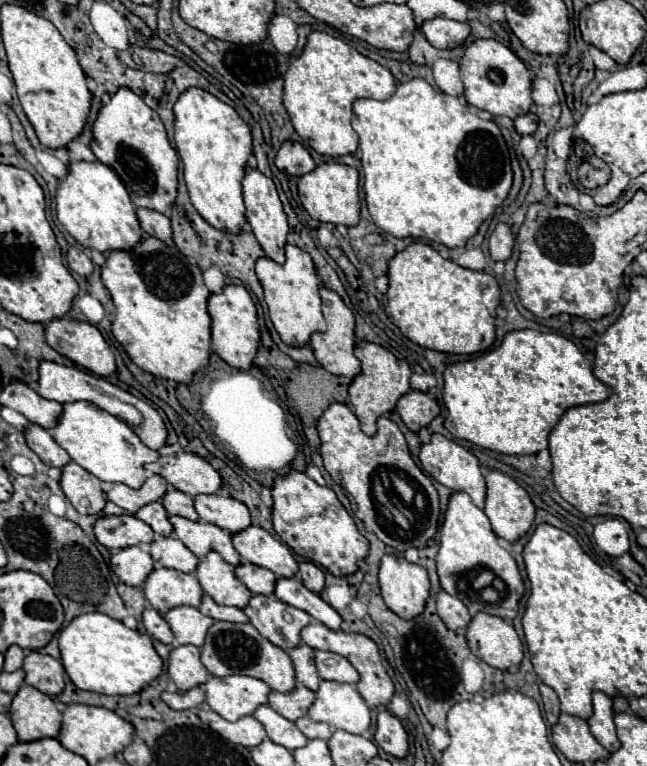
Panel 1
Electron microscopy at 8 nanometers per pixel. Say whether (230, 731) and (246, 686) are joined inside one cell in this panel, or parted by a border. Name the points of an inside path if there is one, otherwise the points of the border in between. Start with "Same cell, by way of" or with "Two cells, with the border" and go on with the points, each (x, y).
Two cells, with the border (206, 707), (218, 713), (218, 715), (226, 719), (226, 721), (231, 722), (238, 721), (238, 719), (241, 719), (242, 717), (253, 716)

